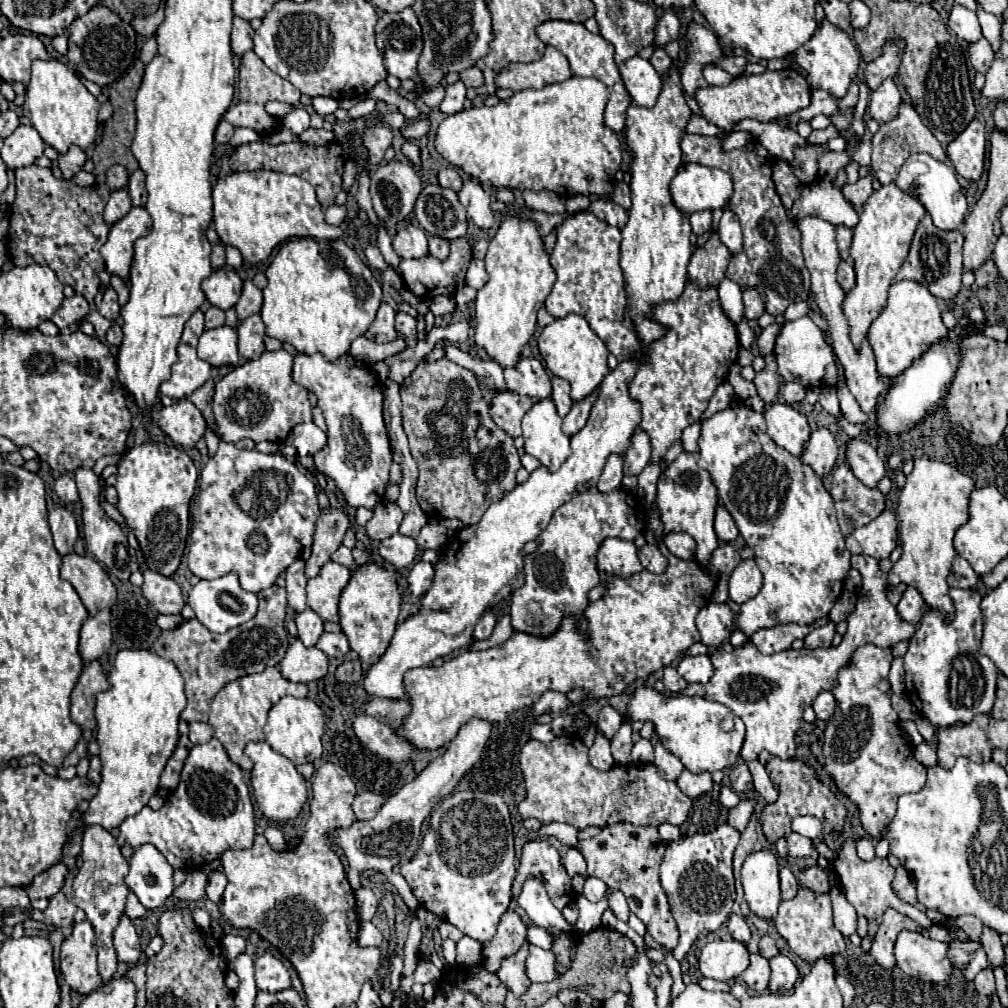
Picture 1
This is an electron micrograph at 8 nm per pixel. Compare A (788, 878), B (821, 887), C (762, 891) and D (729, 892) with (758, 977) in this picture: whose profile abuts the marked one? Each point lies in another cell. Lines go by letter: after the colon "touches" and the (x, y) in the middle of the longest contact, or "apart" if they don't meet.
A: apart
B: apart
C: apart
D: apart

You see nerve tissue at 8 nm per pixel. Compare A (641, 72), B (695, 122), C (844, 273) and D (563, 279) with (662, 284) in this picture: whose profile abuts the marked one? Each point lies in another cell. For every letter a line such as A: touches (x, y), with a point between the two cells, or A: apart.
A: touches (657, 98)
B: touches (687, 122)
C: apart
D: touches (625, 291)

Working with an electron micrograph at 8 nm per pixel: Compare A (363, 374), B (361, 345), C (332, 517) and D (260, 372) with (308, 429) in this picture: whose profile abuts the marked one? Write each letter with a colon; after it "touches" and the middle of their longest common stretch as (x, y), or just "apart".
A: touches (323, 446)
B: apart
C: apart
D: touches (294, 427)

